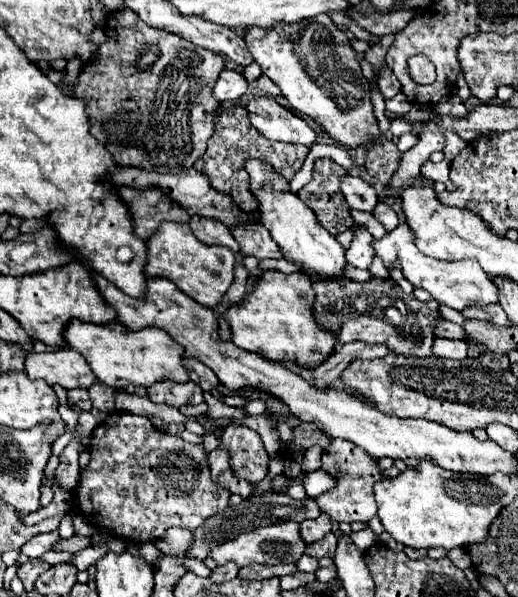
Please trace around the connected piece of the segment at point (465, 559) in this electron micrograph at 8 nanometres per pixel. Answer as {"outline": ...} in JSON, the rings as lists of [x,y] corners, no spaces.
{"outline":[[[452,549],[452,551],[448,551],[448,559],[456,565],[456,567],[460,567],[460,569],[468,569],[468,567],[472,567],[472,561],[470,561],[470,555],[466,553],[466,549]]]}

